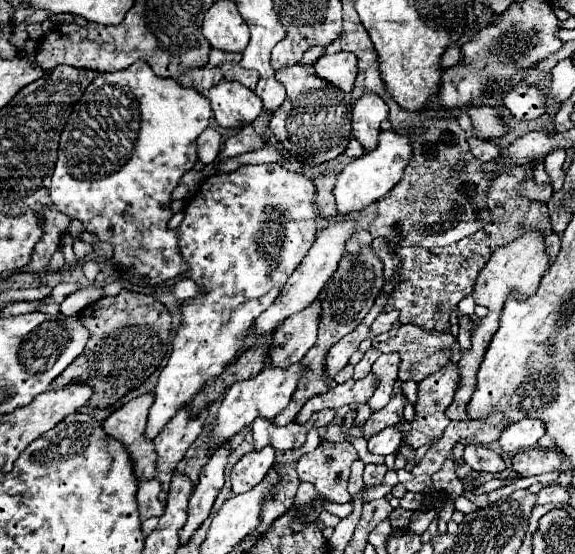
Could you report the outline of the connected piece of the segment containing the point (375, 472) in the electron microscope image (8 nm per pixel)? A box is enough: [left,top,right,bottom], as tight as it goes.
[363,465,387,489]

